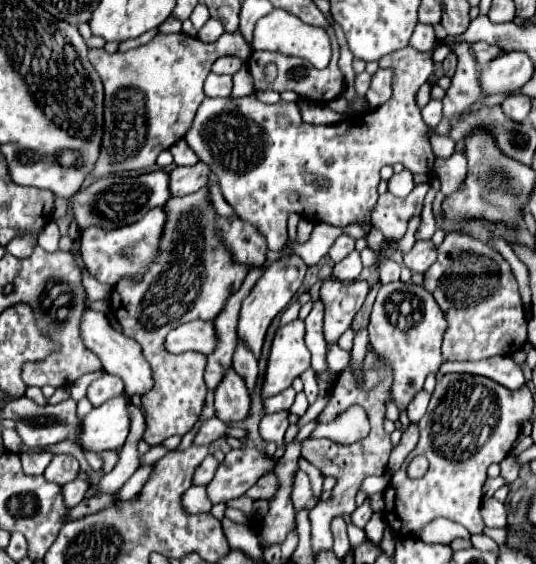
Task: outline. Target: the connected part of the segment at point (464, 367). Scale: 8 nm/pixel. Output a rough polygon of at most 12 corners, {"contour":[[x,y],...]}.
{"contour":[[507,356],[479,362],[443,362],[441,372],[467,372],[495,380],[507,378]]}

